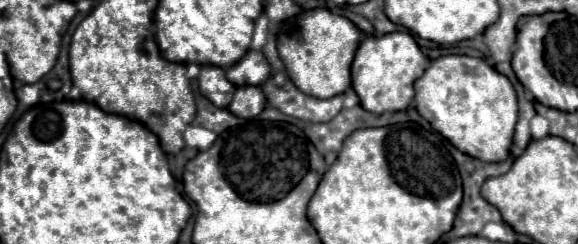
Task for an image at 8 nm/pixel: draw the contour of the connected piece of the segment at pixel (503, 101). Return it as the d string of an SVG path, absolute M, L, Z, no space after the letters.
M446 55L430 63L414 83L418 113L456 149L480 161L504 161L510 155L514 125L518 119L516 93L508 77L500 75L484 59Z

